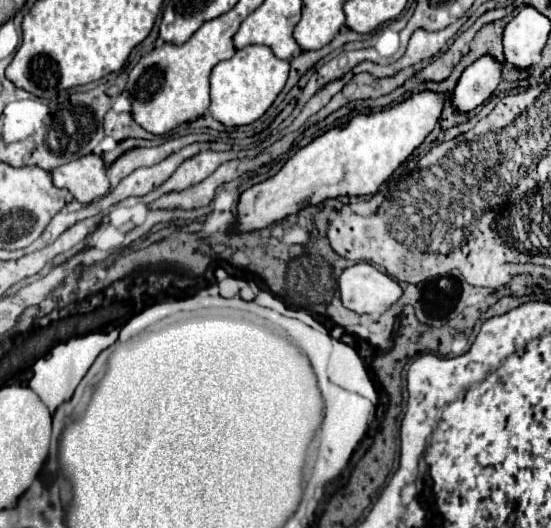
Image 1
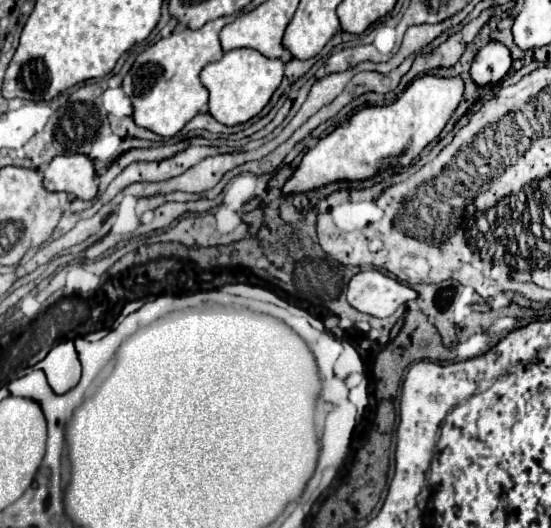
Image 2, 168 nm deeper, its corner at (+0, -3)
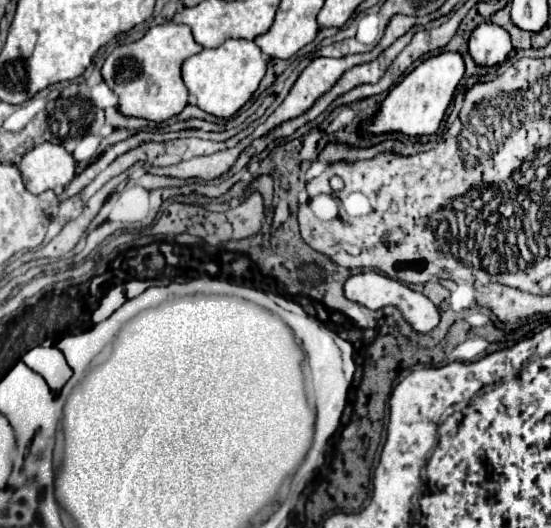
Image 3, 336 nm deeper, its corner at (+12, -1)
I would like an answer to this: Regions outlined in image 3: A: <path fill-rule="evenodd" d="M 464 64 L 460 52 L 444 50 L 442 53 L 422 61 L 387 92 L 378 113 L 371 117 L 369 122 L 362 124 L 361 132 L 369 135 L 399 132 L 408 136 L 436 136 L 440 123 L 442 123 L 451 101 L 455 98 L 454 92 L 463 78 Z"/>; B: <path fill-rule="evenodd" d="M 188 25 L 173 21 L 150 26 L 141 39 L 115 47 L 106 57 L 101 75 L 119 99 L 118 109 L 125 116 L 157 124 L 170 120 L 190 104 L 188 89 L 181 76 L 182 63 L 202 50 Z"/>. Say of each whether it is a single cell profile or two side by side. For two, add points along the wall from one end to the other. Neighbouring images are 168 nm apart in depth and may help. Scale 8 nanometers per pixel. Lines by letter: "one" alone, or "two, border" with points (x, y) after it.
A: one
B: one

